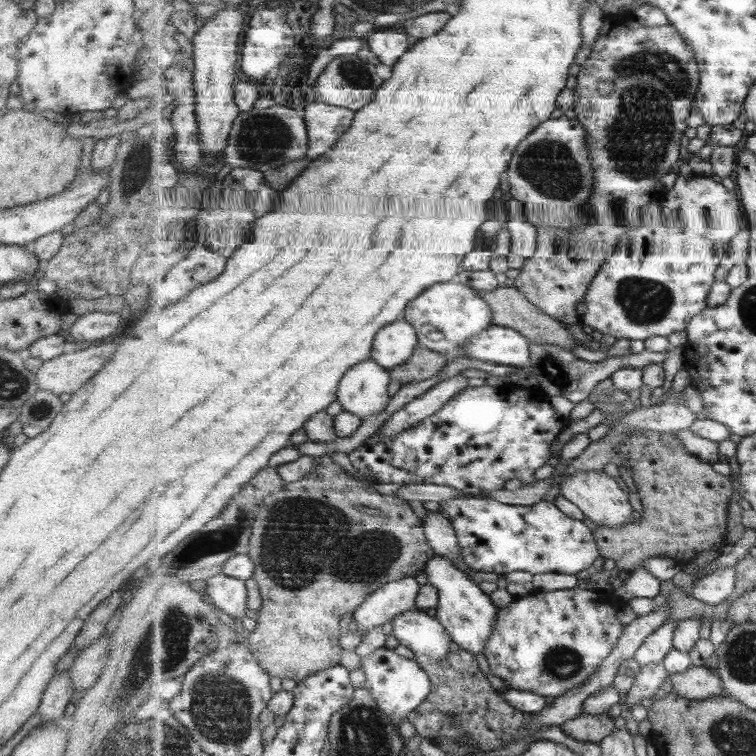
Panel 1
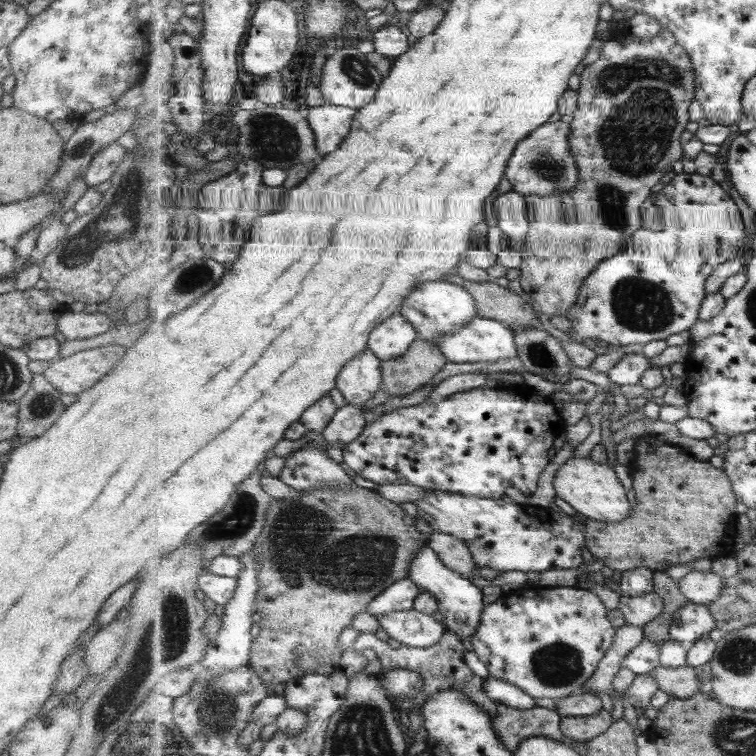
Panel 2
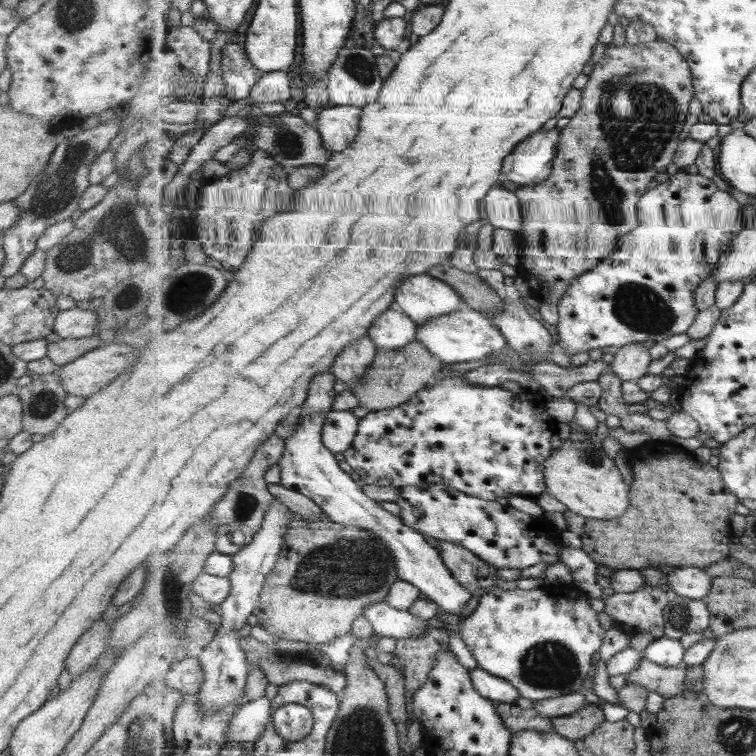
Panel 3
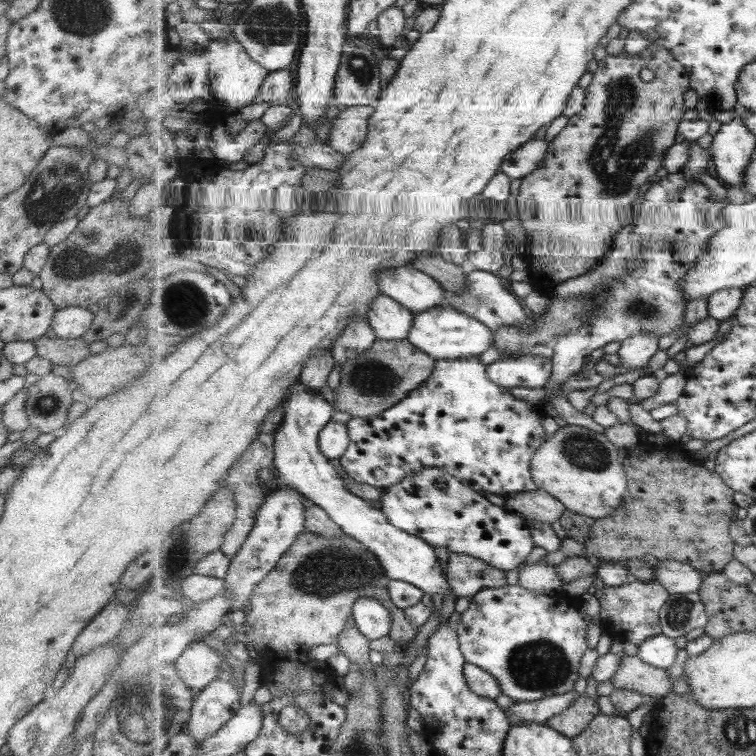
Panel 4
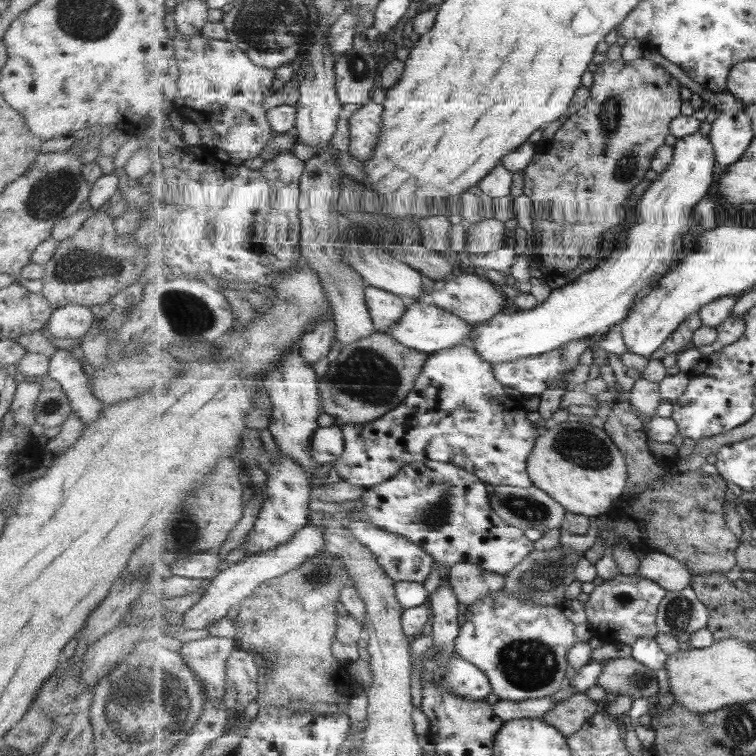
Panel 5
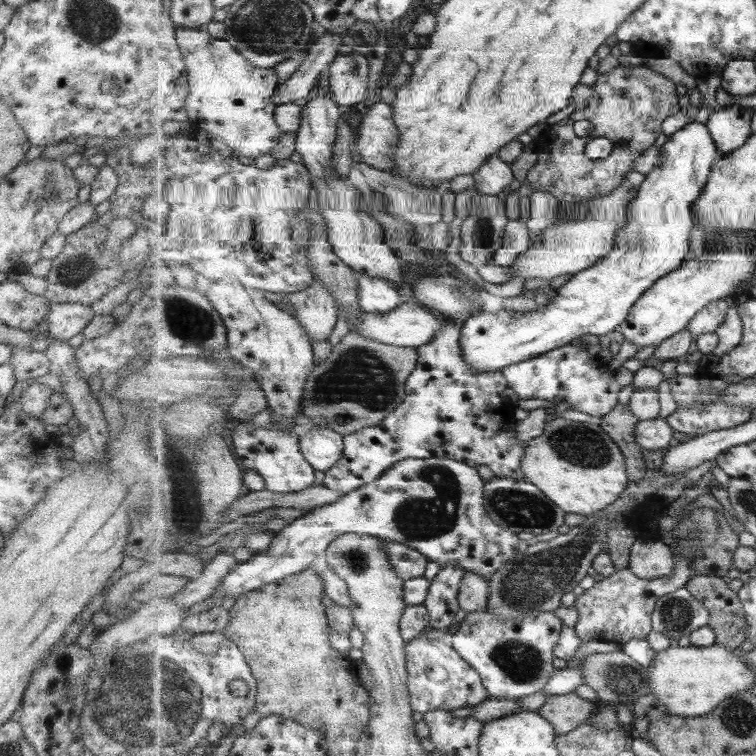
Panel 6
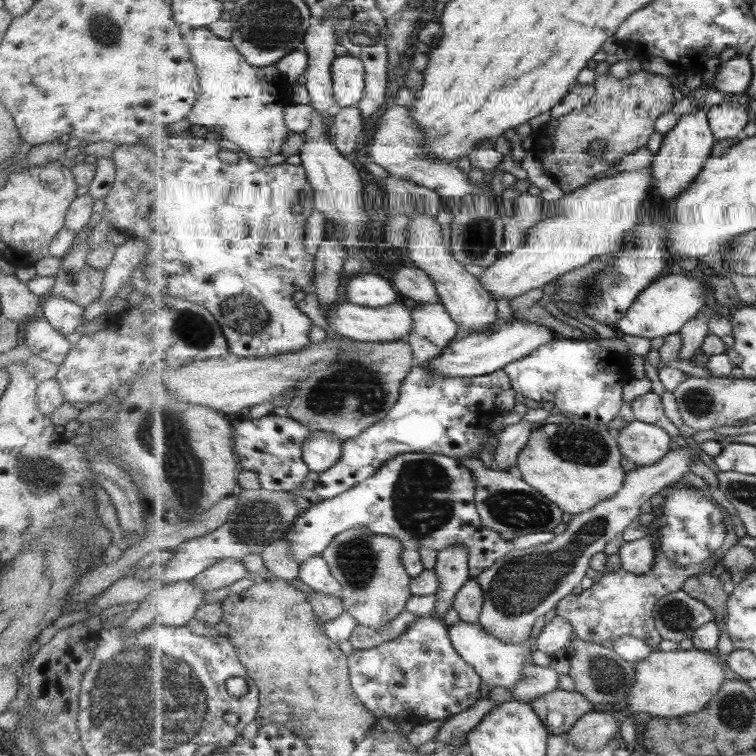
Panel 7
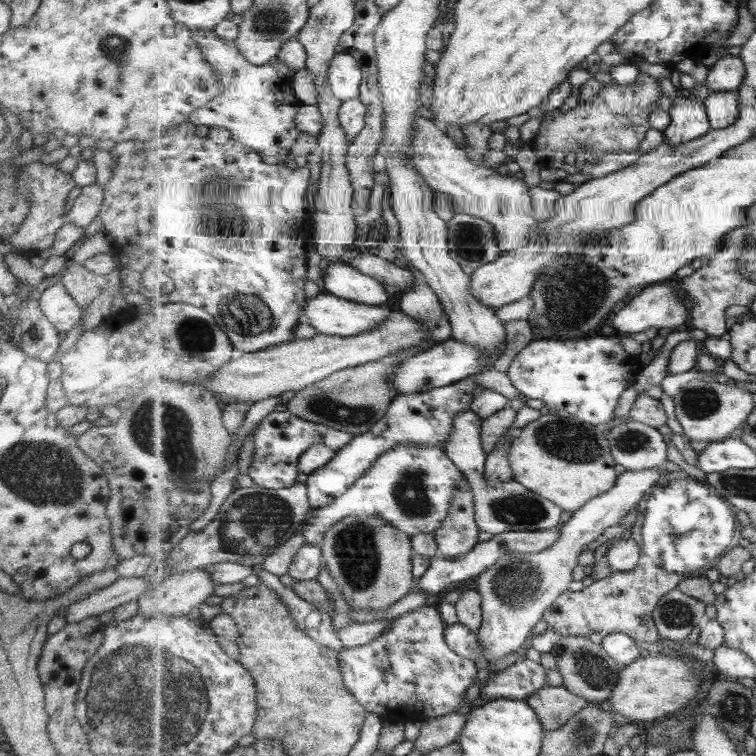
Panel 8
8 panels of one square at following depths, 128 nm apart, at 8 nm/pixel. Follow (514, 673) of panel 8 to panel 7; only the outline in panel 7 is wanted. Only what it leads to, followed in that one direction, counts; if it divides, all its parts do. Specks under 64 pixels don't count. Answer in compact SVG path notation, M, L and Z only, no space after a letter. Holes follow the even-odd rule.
M527 664L524 670L525 678L511 692L519 702L533 703L537 698L552 694L559 689L559 672L553 668L543 668Z

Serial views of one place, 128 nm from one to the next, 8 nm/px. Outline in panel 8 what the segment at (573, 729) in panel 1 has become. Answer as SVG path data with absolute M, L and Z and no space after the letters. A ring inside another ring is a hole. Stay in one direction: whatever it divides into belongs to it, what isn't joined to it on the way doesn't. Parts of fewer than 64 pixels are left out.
M553 686L544 687L526 702L536 710L546 732L565 726L577 712L593 705L565 687Z

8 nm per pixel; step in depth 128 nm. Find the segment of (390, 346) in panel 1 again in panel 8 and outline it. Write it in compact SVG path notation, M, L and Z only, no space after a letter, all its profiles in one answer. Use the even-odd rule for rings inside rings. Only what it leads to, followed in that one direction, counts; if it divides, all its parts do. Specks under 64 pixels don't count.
M348 259L323 264L324 287L334 296L361 304L385 306L389 292L385 286L357 270Z

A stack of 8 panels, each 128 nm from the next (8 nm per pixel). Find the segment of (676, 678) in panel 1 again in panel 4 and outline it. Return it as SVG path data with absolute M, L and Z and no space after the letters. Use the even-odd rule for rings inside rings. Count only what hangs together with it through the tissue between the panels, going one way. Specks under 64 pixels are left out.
M638 655L622 658L622 666L610 681L617 690L633 690L655 699L665 698L673 690L667 670L646 664Z

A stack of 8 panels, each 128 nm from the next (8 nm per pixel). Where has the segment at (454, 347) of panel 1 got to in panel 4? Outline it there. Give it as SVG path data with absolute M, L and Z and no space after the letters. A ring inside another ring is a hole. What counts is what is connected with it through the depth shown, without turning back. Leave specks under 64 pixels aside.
M401 266L383 270L380 292L401 302L413 314L446 304L449 293L430 274L415 266Z

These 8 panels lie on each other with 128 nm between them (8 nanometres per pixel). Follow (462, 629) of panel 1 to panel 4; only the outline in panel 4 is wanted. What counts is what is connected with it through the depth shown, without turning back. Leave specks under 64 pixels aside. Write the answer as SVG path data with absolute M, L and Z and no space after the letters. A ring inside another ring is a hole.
M299 380L297 384L291 386L291 396L284 406L287 408L284 424L274 434L274 466L278 470L278 484L301 492L306 498L313 500L315 505L326 510L345 533L359 540L377 555L377 559L381 561L390 579L413 583L413 586L421 588L430 596L435 596L435 594L447 596L449 590L451 594L454 594L447 573L443 572L441 562L435 556L435 547L424 538L413 536L397 528L389 522L383 509L377 509L371 506L367 498L353 494L348 484L343 482L337 468L321 451L320 433L331 422L334 412L333 404L327 402L321 394L317 394L315 390L311 390Z

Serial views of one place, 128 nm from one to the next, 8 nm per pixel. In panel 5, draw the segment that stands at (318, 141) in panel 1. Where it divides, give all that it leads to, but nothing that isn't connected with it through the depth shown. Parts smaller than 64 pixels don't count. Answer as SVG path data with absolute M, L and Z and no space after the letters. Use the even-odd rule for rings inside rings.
M371 102L362 106L349 117L349 152L353 157L361 161L371 158L371 154L377 146L375 142L379 140L379 134L383 128L384 114L383 103Z

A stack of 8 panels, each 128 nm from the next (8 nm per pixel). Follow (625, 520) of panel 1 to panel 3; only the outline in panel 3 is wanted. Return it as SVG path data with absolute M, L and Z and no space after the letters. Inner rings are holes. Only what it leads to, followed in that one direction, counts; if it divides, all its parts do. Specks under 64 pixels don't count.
M585 433L580 442L570 438L561 441L561 446L545 460L545 483L547 492L565 503L570 511L588 519L613 520L623 516L630 505L630 486L625 484L621 470L602 446L593 445L592 434Z

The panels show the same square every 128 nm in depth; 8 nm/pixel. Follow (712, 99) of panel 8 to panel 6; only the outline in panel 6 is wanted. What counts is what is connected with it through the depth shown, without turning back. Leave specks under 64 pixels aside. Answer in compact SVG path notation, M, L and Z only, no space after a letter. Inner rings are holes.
M721 86L716 89L715 98L720 109L710 116L705 126L711 131L711 138L723 158L749 141L754 110L733 104Z

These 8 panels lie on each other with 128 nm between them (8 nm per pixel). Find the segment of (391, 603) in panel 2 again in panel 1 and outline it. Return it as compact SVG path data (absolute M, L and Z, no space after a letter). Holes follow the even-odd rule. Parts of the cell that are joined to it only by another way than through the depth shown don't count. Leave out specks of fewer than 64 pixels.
M409 576L389 582L371 594L353 614L358 634L364 637L373 627L393 623L397 616L418 610L416 602L421 587L415 576Z

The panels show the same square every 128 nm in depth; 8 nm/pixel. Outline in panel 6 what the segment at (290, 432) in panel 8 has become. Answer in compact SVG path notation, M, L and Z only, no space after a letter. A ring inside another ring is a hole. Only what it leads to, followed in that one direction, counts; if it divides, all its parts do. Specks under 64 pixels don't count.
M271 421L266 428L255 428L250 422L238 422L229 439L243 468L259 473L265 479L267 490L289 494L302 492L318 483L313 465L301 452L300 437L293 431L281 431L276 422Z

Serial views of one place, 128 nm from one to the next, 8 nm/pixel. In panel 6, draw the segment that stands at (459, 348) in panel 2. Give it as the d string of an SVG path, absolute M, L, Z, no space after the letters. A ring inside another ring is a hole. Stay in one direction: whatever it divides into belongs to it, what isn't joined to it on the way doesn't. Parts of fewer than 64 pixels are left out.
M402 303L395 307L395 310L387 312L387 314L371 314L371 312L363 312L357 320L357 324L353 326L352 332L361 333L361 335L375 339L386 345L411 347L415 349L429 344L443 328L443 320L439 320L435 314L426 312L423 305L414 303Z

